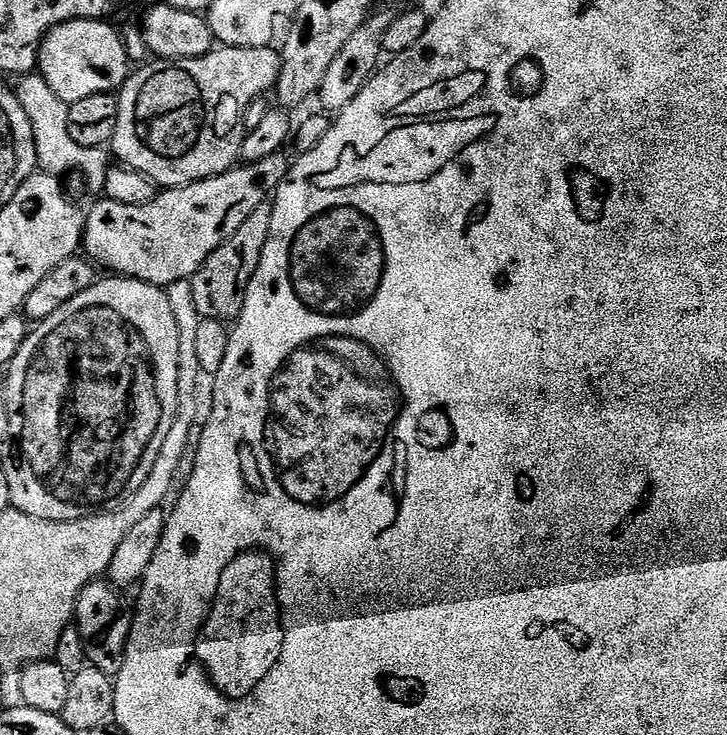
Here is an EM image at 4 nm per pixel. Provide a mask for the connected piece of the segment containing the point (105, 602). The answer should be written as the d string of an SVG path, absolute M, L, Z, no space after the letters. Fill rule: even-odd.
M107 579L93 580L82 590L74 617L74 626L82 634L82 642L86 646L88 664L113 678L122 670L134 615L133 605L128 605L120 596L123 596L121 589Z

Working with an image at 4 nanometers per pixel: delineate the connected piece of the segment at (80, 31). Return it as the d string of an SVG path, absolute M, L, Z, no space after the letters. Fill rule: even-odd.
M71 20L55 24L40 44L38 72L50 82L50 90L68 105L90 98L90 94L119 93L130 75L123 35L104 20Z

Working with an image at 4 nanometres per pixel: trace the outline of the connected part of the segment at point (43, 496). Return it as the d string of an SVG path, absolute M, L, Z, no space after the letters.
M97 279L90 290L78 294L78 298L70 298L62 310L54 310L50 318L39 321L29 331L26 342L22 342L22 350L14 354L12 363L6 369L8 381L2 384L2 390L8 407L8 453L2 460L2 467L6 470L6 482L10 482L12 508L34 518L81 520L84 516L95 516L97 512L109 511L129 500L138 486L150 478L150 470L154 470L154 462L158 462L158 454L162 450L162 441L166 439L166 434L170 434L170 426L174 426L174 418L178 414L179 332L174 310L170 310L167 291L141 280L108 279L112 280Z

